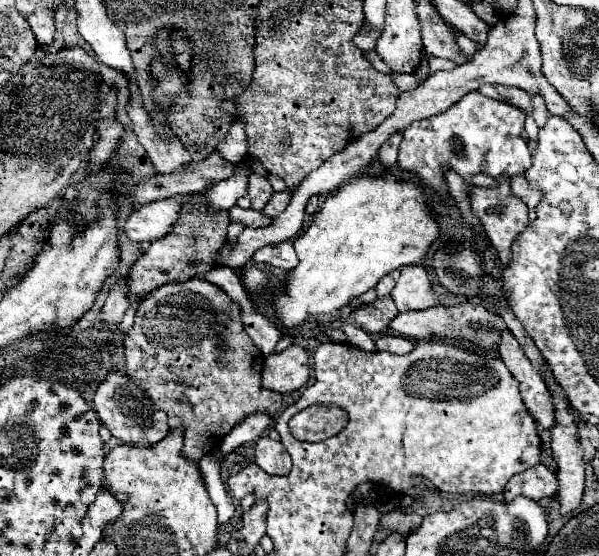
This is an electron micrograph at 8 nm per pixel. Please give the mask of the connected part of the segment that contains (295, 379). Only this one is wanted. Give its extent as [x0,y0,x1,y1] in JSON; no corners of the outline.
[261,345,309,393]

